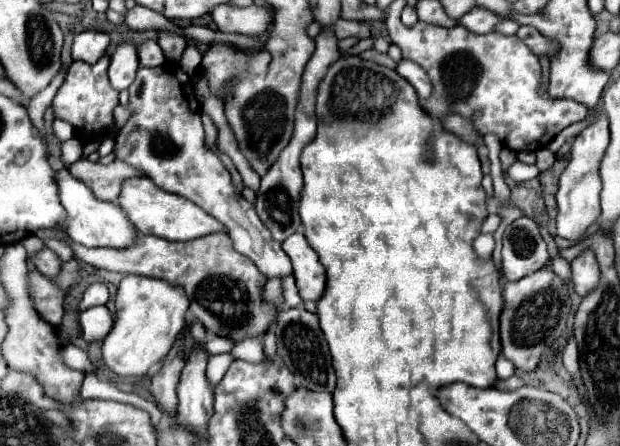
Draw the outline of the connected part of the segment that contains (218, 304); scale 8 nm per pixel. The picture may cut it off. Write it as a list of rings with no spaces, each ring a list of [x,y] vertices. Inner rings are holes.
[[[38,230],[35,235],[42,241],[47,238],[62,240],[75,252],[75,258],[83,260],[89,266],[137,274],[147,278],[159,278],[173,286],[181,286],[191,302],[191,314],[203,322],[203,326],[219,336],[231,336],[235,342],[245,336],[263,336],[265,330],[273,324],[277,310],[261,300],[265,276],[257,272],[257,266],[243,254],[233,248],[233,242],[225,232],[207,234],[189,242],[169,242],[157,236],[139,236],[133,248],[115,250],[115,248],[85,248],[52,230]]]

